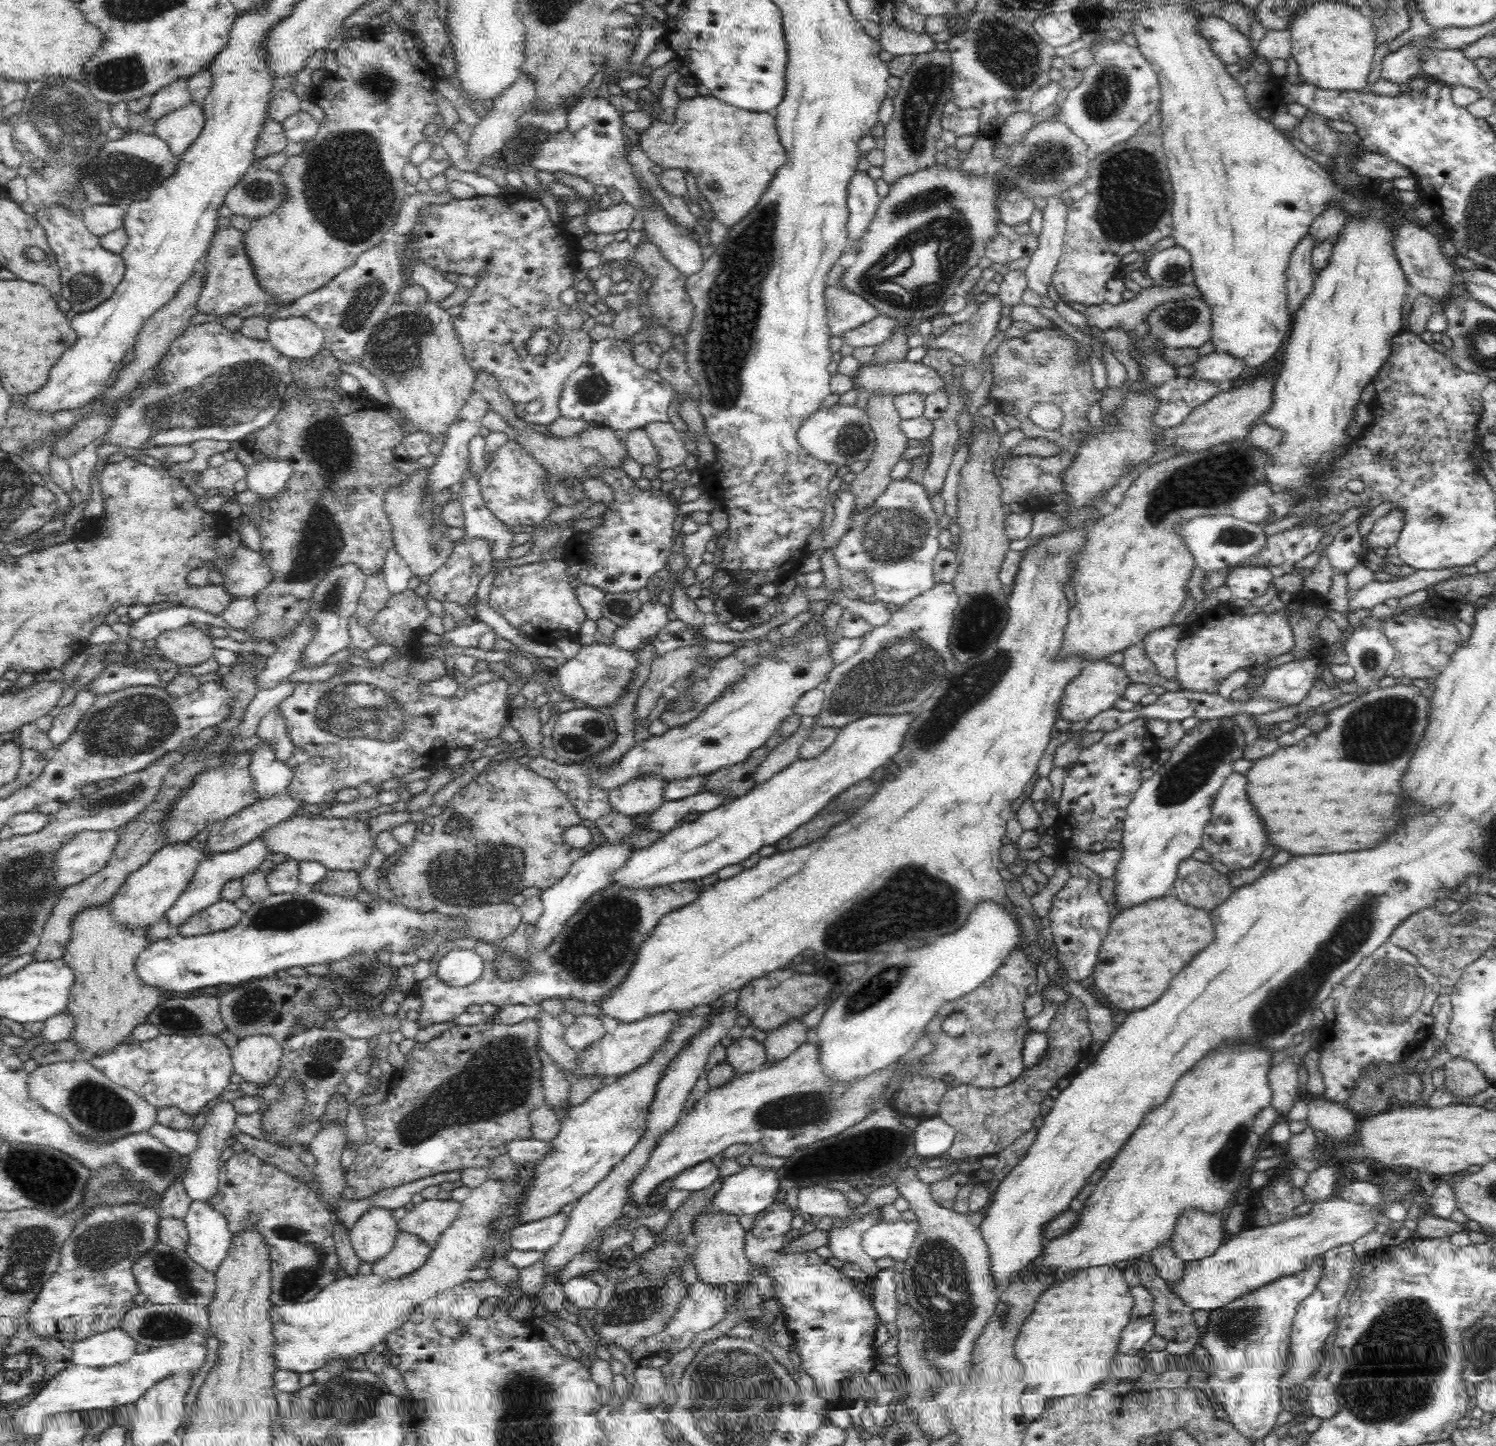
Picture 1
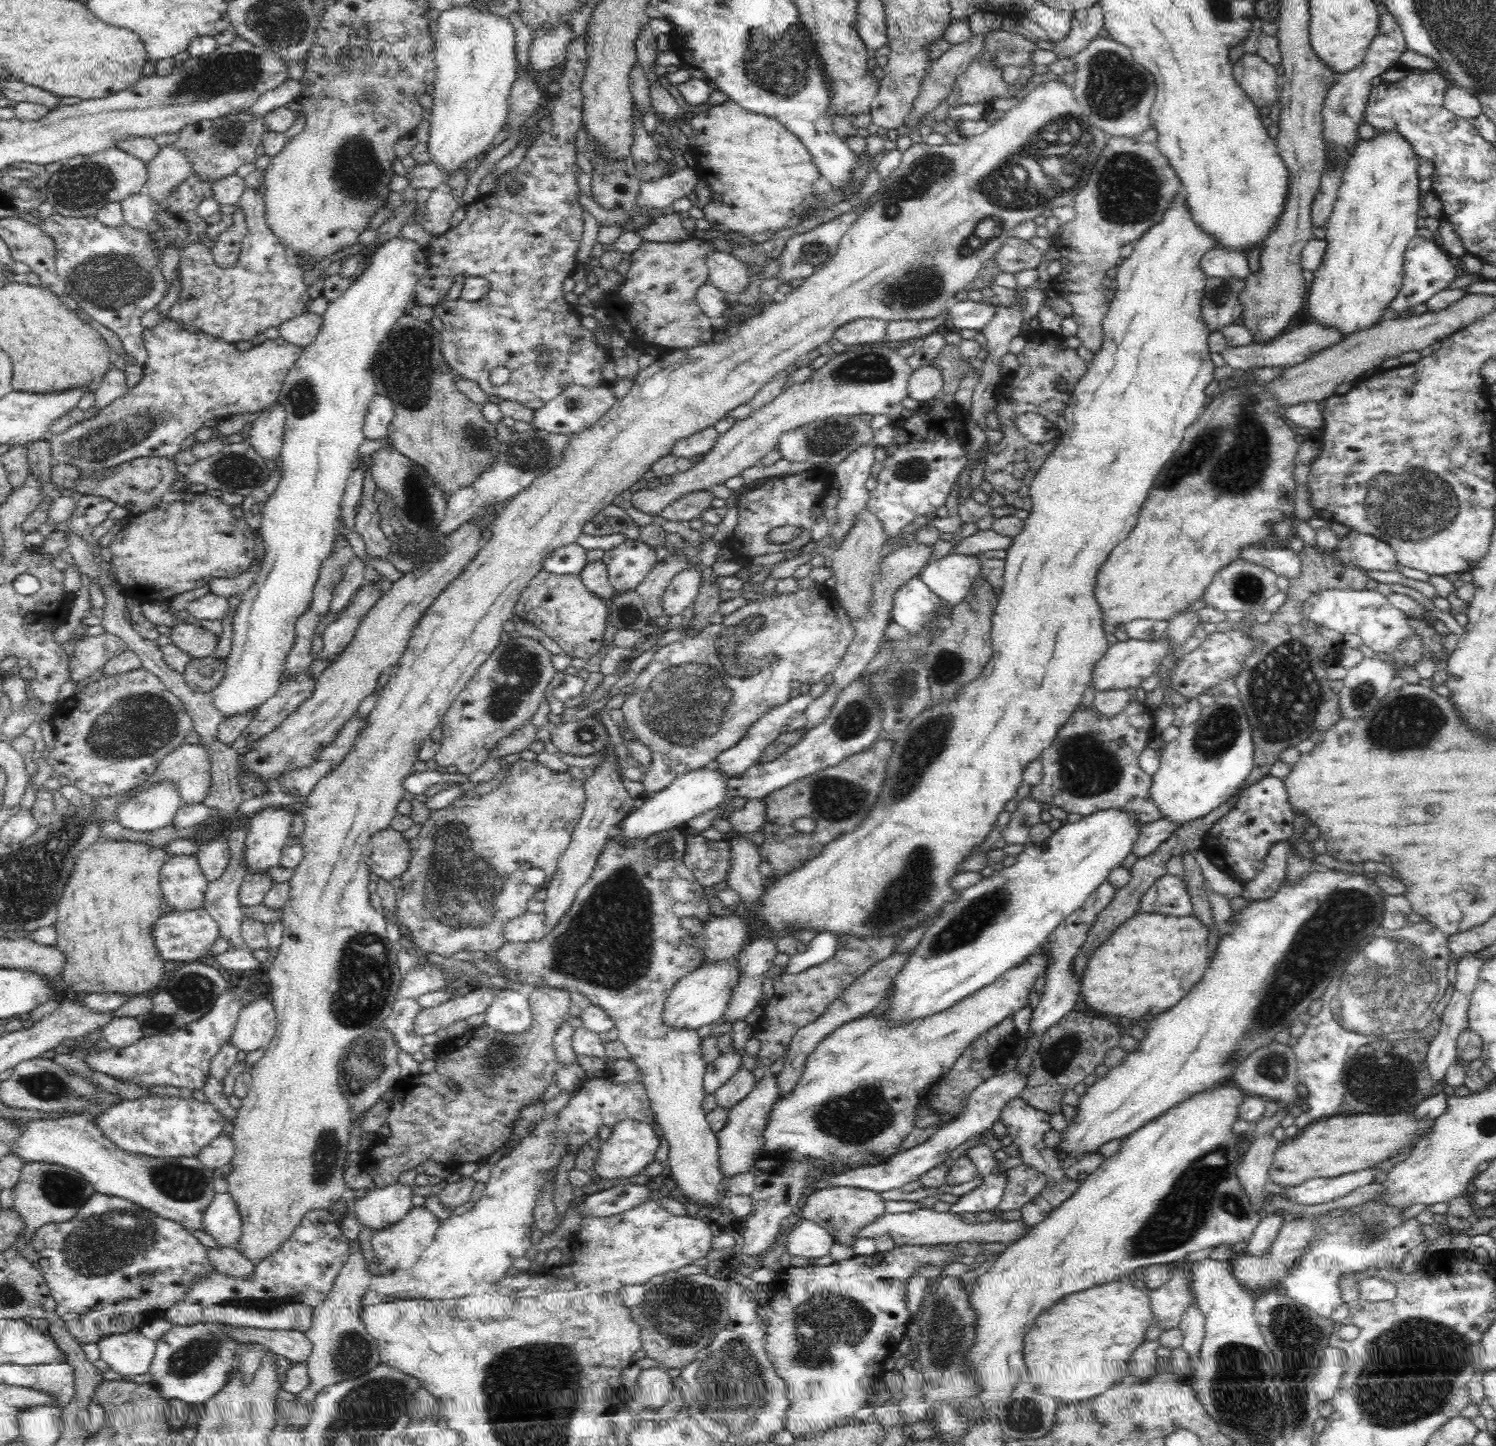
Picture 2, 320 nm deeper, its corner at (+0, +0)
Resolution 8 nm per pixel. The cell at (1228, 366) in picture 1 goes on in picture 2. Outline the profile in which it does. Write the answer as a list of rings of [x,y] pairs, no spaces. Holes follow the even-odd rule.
[[[1307,320],[1304,324],[1295,327],[1288,333],[1284,333],[1270,341],[1267,345],[1246,345],[1228,347],[1221,352],[1226,365],[1235,370],[1248,370],[1254,366],[1294,366],[1308,360],[1325,348],[1338,344],[1341,340],[1349,337],[1350,334],[1343,334],[1335,326],[1322,326],[1317,320]]]

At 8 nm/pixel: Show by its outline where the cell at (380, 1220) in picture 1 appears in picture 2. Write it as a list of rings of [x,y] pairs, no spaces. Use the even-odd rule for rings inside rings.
[[[400,1181],[372,1189],[355,1202],[355,1219],[360,1225],[374,1230],[398,1222],[413,1206],[412,1190],[412,1186]]]

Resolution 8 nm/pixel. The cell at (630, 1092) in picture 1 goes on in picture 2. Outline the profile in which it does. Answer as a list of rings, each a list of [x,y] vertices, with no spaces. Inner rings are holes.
[[[622,1121],[616,1124],[609,1139],[600,1144],[597,1153],[595,1171],[599,1178],[630,1178],[644,1173],[646,1168],[656,1160],[660,1140],[653,1127],[644,1122]]]

